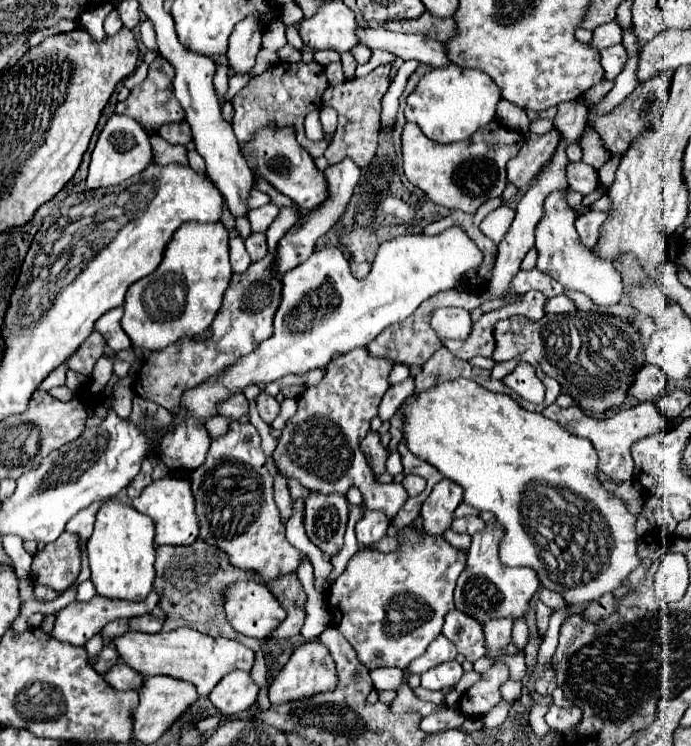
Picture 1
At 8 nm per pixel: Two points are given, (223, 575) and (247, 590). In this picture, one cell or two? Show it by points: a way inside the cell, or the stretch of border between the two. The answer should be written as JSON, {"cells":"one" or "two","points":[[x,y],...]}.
{"cells":"two","points":[[264,583],[242,581],[228,587],[224,611],[226,612],[228,623],[238,633],[246,637],[265,640]]}

